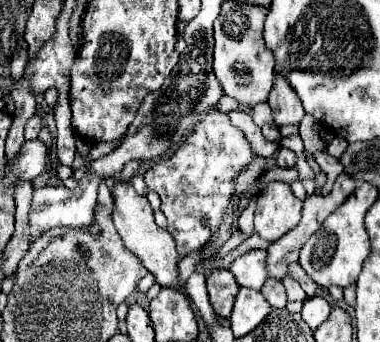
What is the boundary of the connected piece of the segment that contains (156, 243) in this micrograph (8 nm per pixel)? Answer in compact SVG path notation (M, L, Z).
M116 181L112 187L112 199L114 199L114 211L112 211L114 225L120 233L126 249L130 249L140 259L140 263L156 277L156 281L162 287L174 287L174 289L184 291L184 285L178 283L178 279L176 279L176 265L180 261L180 255L176 253L174 239L170 239L170 235L154 223L152 207L150 207L146 195L138 195L130 181L126 181L126 183Z

